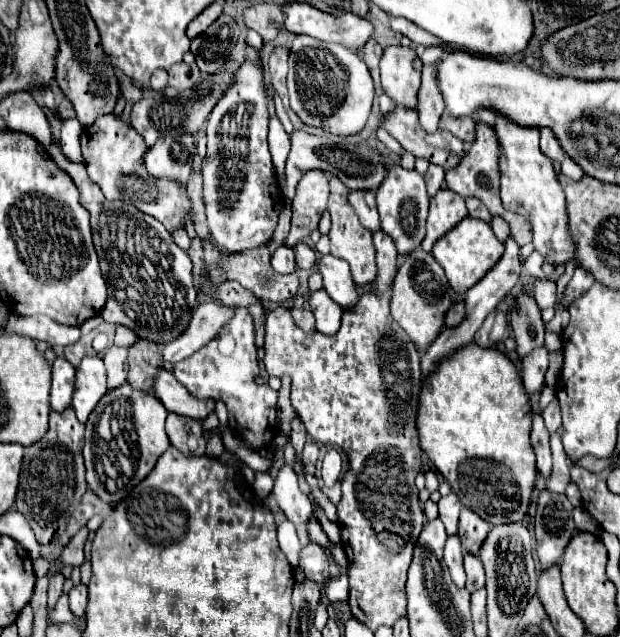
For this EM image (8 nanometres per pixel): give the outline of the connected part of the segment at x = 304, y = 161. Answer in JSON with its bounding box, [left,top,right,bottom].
[285,131,387,201]

